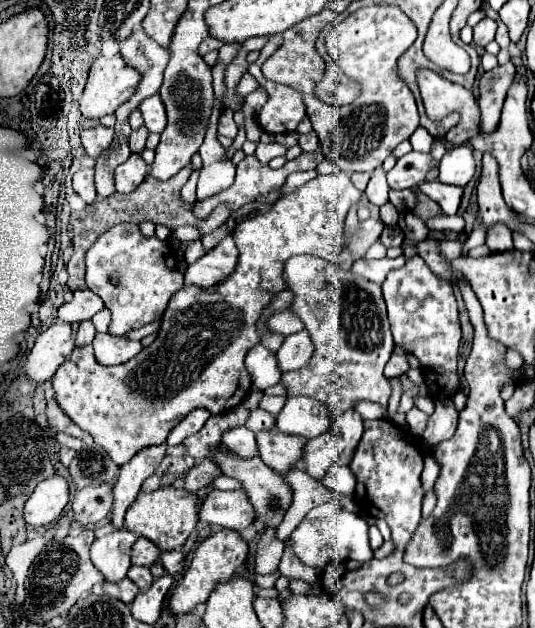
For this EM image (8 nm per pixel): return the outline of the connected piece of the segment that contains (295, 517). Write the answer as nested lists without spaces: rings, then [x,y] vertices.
[[[293,467],[287,473],[287,481],[291,483],[295,497],[293,497],[293,507],[289,511],[289,515],[285,517],[285,523],[281,523],[277,527],[277,539],[285,541],[287,535],[303,521],[305,513],[321,503],[327,503],[331,499],[337,499],[337,495],[333,491],[329,491],[327,487],[319,485],[315,479],[311,479],[303,469]]]

